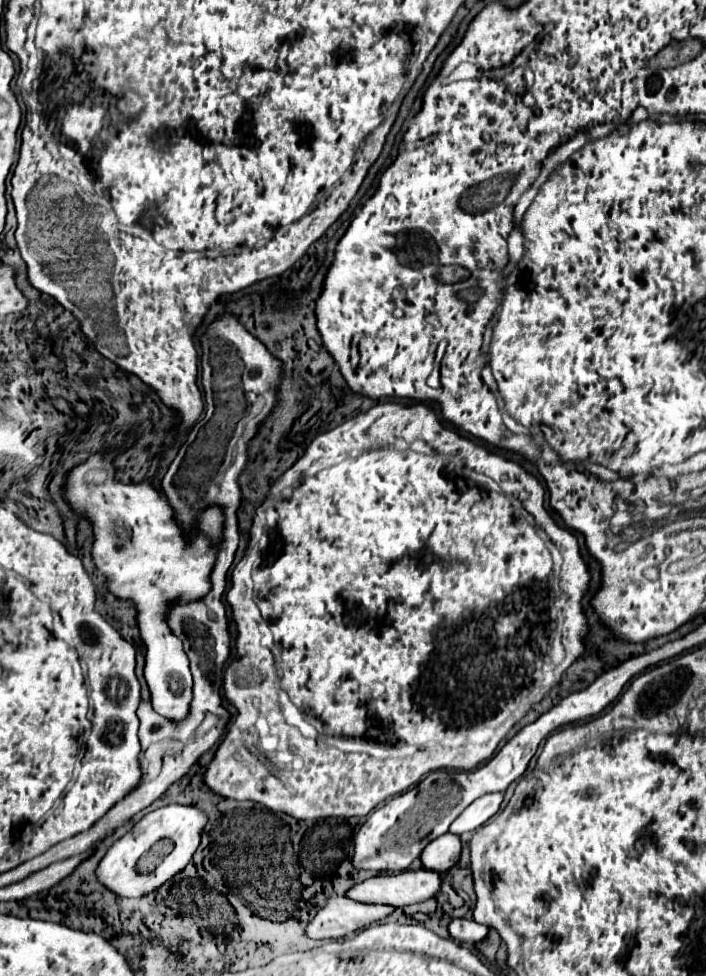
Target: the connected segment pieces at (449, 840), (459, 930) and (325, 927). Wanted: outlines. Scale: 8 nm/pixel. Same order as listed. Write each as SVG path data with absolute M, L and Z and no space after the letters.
M446 833L442 835L442 839L434 839L434 843L430 843L422 855L422 867L424 869L432 869L436 873L446 873L452 865L456 865L460 859L460 837Z
M454 919L448 929L456 941L462 941L466 945L474 945L488 935L486 925L480 925L476 921L466 921L466 919Z
M332 897L306 927L310 939L340 939L390 915L394 907L364 905L348 897Z

